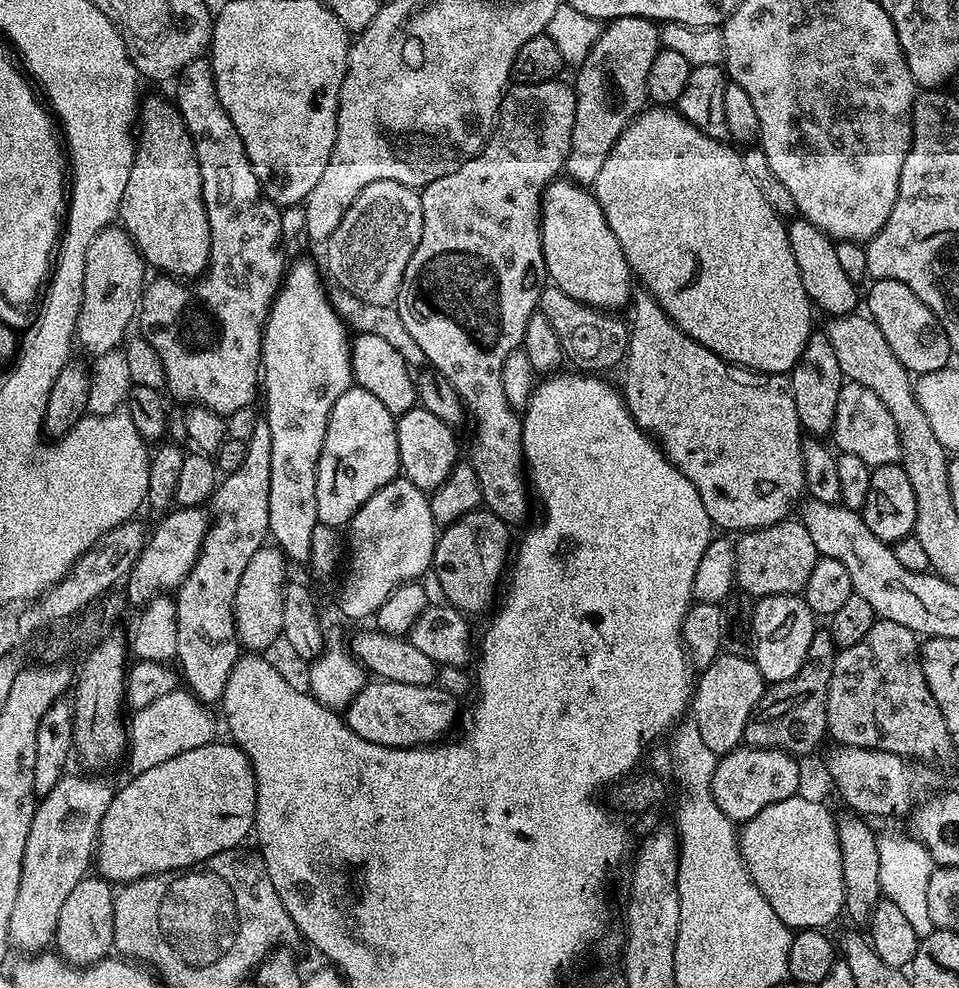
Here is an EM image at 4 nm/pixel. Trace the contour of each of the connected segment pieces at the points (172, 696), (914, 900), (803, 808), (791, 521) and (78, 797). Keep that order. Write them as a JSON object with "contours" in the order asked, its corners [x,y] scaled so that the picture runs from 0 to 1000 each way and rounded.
{"contours":[[[[192,698],[178,700],[156,711],[156,715],[141,718],[131,737],[136,750],[131,758],[135,782],[157,779],[173,771],[173,767],[186,767],[186,763],[194,763],[194,759],[206,759],[206,755],[222,752],[225,733],[217,721],[220,720]]],[[[950,845],[921,846],[916,849],[916,889],[921,910],[932,913],[936,921],[953,937],[957,949],[969,947],[974,941],[970,920],[966,918],[966,897],[973,881],[972,866],[964,854]]],[[[831,804],[807,816],[799,816],[795,824],[782,828],[771,839],[772,863],[780,879],[786,897],[803,913],[807,925],[815,929],[820,938],[862,940],[862,935],[872,931],[872,926],[880,923],[880,893],[878,891],[878,860],[874,856],[873,827],[863,823],[859,814],[846,810],[839,804]]],[[[823,524],[807,532],[799,532],[785,538],[773,538],[766,544],[765,550],[767,553],[766,594],[771,598],[780,599],[785,605],[807,601],[829,603],[837,600],[840,589],[845,585],[845,577],[849,577],[853,566],[849,545],[845,545],[845,536],[840,536],[840,532],[830,524]]],[[[69,783],[38,815],[38,823],[31,836],[31,844],[27,848],[27,864],[23,872],[23,891],[19,897],[19,913],[10,928],[10,941],[8,950],[14,956],[22,960],[22,965],[36,966],[49,961],[57,952],[60,925],[65,925],[65,913],[73,906],[73,901],[81,897],[86,888],[93,886],[98,874],[100,850],[104,846],[104,833],[115,816],[119,805],[116,798],[108,789],[103,789],[103,784],[88,783],[92,785],[75,785]]]]}

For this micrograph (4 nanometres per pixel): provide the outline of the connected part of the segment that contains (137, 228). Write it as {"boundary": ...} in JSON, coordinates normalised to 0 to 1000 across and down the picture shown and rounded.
{"boundary":[[[151,100],[144,110],[142,155],[136,181],[131,183],[131,192],[127,192],[123,223],[136,242],[142,246],[142,251],[155,272],[164,271],[164,276],[180,281],[208,281],[217,272],[219,225],[211,200],[211,176],[202,144],[182,104],[162,105],[161,102]]]}

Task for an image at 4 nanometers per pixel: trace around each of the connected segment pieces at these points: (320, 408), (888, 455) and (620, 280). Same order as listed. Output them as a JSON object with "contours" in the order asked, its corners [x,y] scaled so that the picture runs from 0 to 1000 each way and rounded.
{"contours":[[[[313,263],[309,268],[299,272],[298,278],[293,286],[292,295],[284,306],[284,313],[279,316],[279,324],[275,327],[275,341],[271,347],[271,366],[273,369],[273,405],[275,401],[275,413],[277,424],[282,431],[282,516],[279,517],[279,537],[287,554],[296,560],[297,564],[306,572],[320,572],[323,565],[323,540],[332,528],[332,512],[330,511],[330,477],[332,476],[332,464],[336,460],[336,447],[340,443],[342,424],[346,418],[348,407],[357,403],[362,393],[368,392],[367,362],[365,359],[365,336],[353,318],[346,312],[342,305],[340,287],[334,284],[334,275],[321,263]]],[[[882,387],[878,391],[878,399],[874,399],[874,416],[870,419],[870,431],[865,441],[867,444],[872,444],[871,452],[876,457],[892,460],[909,475],[937,467],[938,448],[932,423],[928,423],[928,415],[920,411],[920,403],[916,403],[911,395],[903,395],[903,391],[898,389]]],[[[591,180],[577,182],[567,193],[567,203],[563,206],[563,236],[571,283],[579,290],[594,298],[594,302],[627,314],[647,314],[642,312],[650,308],[652,311],[658,305],[661,299],[661,280],[653,265],[653,257],[649,257],[649,249],[644,249],[644,241],[640,241],[640,233],[636,233],[632,225],[632,217],[628,217],[628,209],[612,189],[599,186]]]]}

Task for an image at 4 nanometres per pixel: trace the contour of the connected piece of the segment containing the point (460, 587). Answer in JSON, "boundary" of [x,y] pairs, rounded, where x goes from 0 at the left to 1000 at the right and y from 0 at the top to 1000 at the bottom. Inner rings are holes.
{"boundary":[[[502,512],[493,518],[482,520],[482,524],[466,531],[456,541],[449,578],[457,585],[457,589],[461,589],[463,607],[470,614],[485,621],[505,618],[508,620],[514,614],[532,567],[530,538],[531,531]]]}

